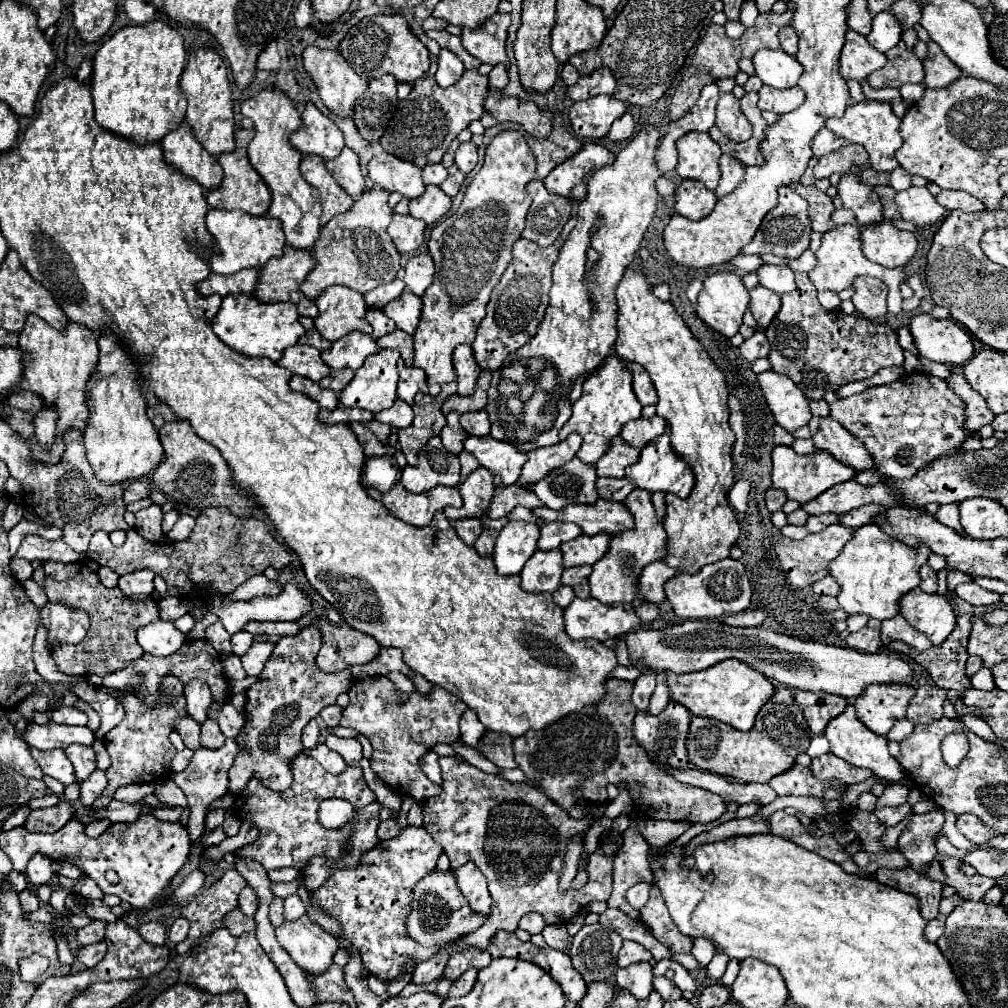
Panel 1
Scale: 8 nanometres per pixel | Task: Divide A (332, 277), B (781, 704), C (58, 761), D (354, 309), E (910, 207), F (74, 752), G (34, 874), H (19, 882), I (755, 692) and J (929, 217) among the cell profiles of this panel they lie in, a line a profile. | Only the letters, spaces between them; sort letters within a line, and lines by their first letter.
A
B
C
D
E J
F
G
H
I

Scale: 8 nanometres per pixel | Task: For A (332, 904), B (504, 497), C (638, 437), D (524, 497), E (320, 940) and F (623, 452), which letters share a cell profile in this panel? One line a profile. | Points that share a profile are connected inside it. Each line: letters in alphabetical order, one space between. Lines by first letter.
A
B D
C
E
F

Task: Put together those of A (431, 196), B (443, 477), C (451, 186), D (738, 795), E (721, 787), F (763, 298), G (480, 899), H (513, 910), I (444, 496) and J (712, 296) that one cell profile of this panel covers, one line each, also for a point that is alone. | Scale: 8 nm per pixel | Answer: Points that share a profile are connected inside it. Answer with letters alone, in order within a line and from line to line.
A
B
C
D E
F
G
H
I
J

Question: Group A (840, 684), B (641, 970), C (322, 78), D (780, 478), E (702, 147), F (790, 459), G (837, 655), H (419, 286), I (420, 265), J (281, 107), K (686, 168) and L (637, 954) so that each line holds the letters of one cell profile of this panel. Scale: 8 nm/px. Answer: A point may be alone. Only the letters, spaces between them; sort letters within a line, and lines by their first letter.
A G
B
C
D F
E K
H I
J
L

